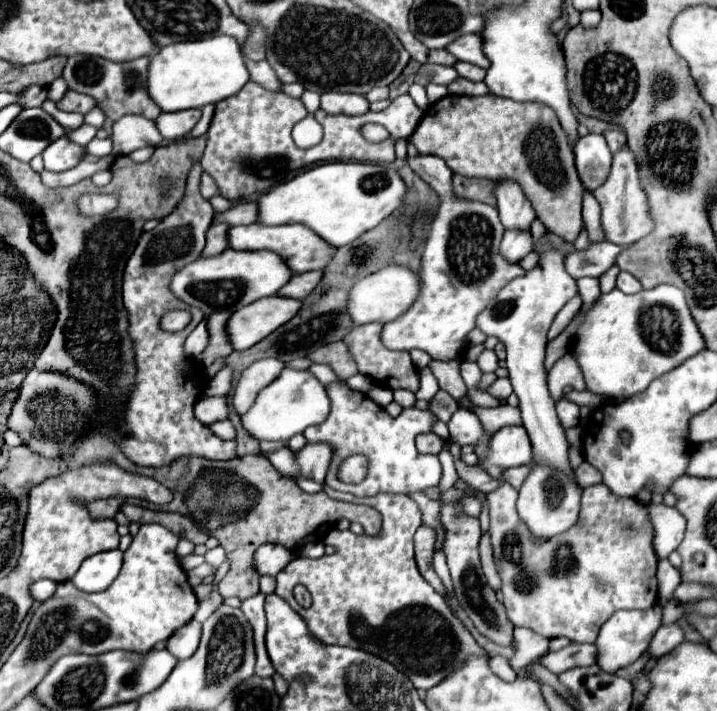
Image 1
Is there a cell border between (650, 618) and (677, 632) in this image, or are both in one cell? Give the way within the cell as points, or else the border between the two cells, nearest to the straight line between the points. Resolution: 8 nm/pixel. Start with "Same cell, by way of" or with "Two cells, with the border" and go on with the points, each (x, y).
Two cells, with the border (647, 651), (648, 646), (651, 644), (652, 638), (655, 636), (655, 633), (657, 632), (657, 629), (659, 629), (659, 627), (662, 626)

